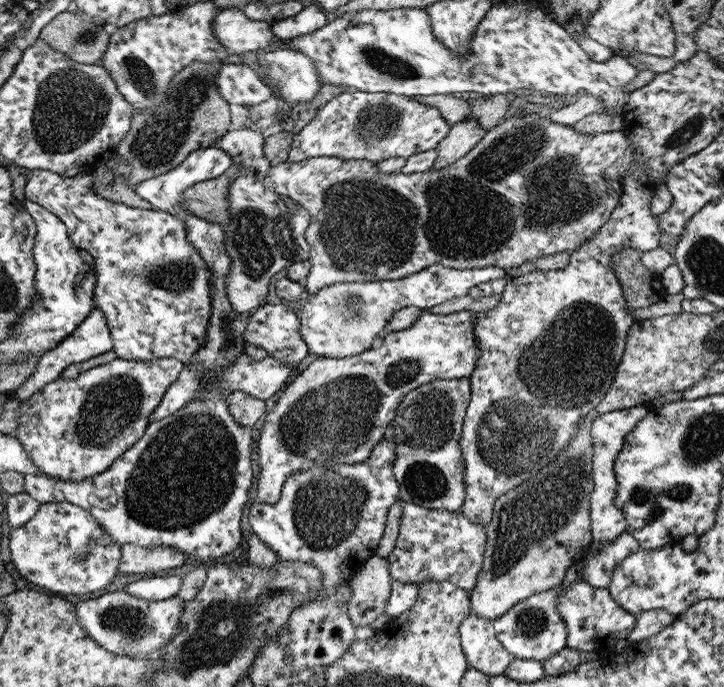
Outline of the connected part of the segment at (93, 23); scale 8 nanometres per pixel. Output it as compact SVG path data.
M64 11L44 25L44 28L41 28L38 38L44 39L50 47L65 53L68 58L78 63L93 65L100 63L108 48L111 34L106 31L107 23L107 21L102 19L98 21L95 18L86 21L78 15L78 11L74 13Z

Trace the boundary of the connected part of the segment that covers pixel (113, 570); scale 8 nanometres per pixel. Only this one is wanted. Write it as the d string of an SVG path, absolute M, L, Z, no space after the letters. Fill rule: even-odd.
M66 502L41 504L38 512L10 533L12 562L28 582L61 596L90 594L106 588L119 574L121 546L84 508Z

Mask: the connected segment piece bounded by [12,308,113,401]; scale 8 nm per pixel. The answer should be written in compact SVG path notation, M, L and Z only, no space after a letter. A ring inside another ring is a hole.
M94 308L70 336L67 336L56 348L52 348L52 350L40 357L36 365L36 371L26 379L20 388L14 391L12 396L24 401L35 392L38 392L38 390L41 390L46 384L58 379L58 376L62 374L62 370L68 368L70 364L86 361L110 350L113 350L113 340L106 317L102 311Z

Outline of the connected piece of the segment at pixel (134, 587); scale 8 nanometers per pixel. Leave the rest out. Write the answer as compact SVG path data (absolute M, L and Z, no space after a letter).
M179 575L154 576L132 581L125 586L124 592L141 600L161 602L177 596L181 588L182 579Z

